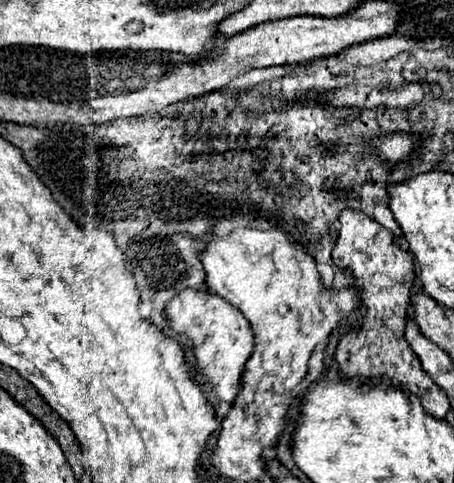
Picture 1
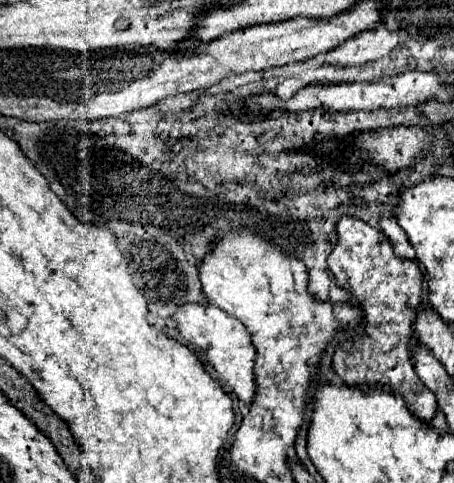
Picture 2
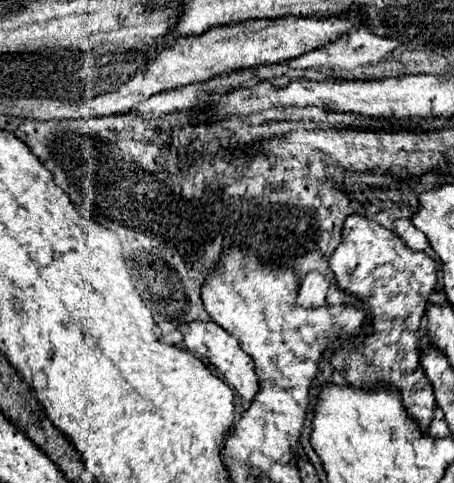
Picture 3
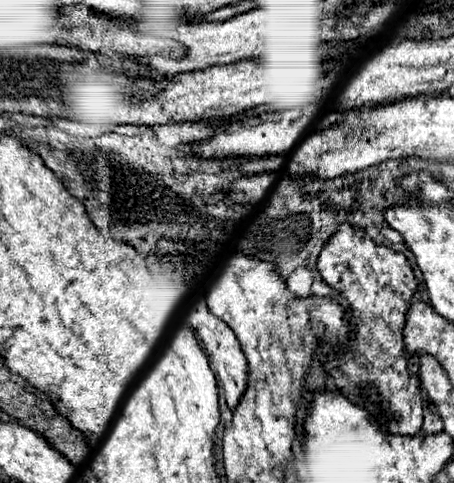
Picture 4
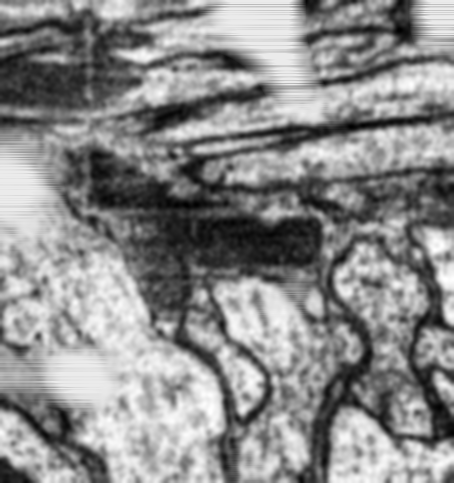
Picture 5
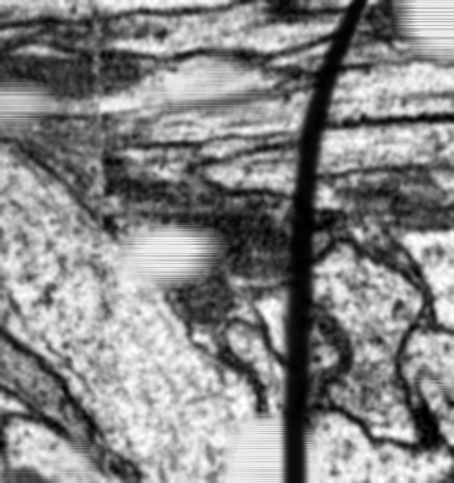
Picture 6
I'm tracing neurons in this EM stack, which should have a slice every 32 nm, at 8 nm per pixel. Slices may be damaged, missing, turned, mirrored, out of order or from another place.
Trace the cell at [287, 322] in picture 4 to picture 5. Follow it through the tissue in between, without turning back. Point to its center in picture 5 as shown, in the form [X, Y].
[302, 357]

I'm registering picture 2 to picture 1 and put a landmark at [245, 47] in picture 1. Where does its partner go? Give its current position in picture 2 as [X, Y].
[237, 48]

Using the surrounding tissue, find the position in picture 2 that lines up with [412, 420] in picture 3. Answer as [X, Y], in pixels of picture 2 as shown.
[414, 421]

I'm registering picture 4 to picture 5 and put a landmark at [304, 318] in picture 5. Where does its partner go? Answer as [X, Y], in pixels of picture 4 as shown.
[284, 299]

